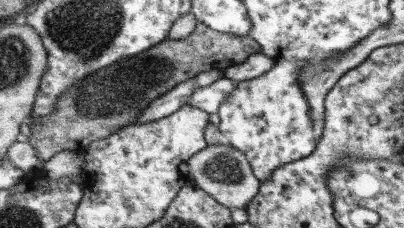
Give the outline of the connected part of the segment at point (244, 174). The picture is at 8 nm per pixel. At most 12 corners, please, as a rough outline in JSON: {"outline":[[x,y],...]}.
{"outline":[[232,145],[187,161],[191,183],[228,208],[245,208],[260,181]]}

